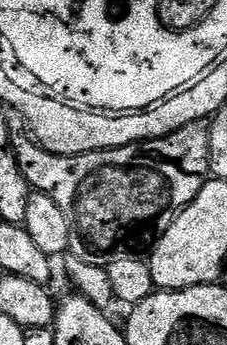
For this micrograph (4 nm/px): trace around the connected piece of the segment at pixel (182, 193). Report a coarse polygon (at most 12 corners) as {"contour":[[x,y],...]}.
{"contour":[[210,130],[56,155],[27,139],[31,190],[69,252],[153,249],[211,176]]}

